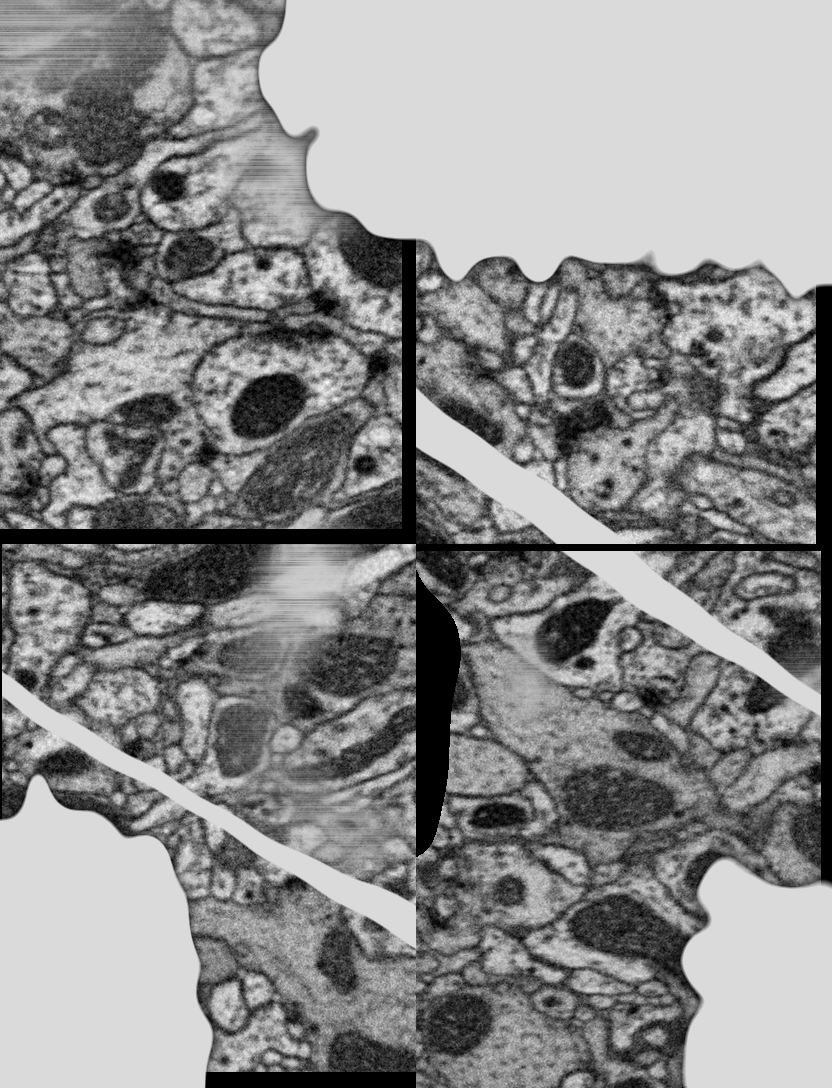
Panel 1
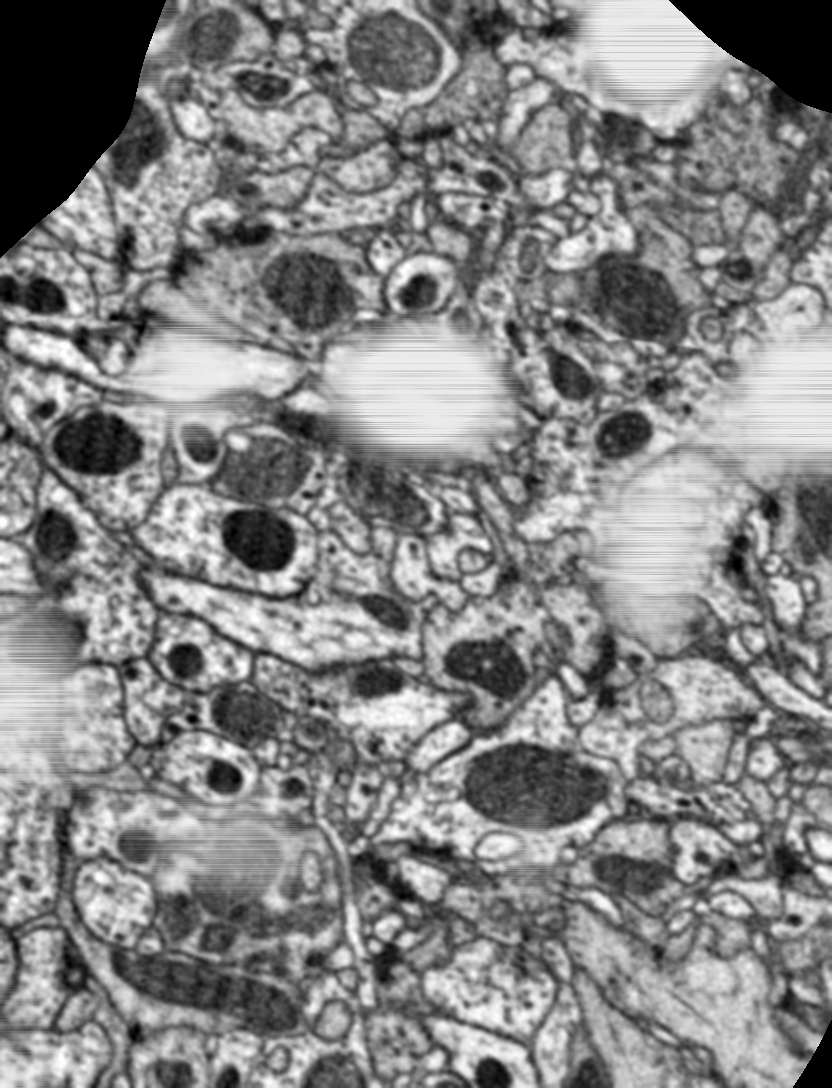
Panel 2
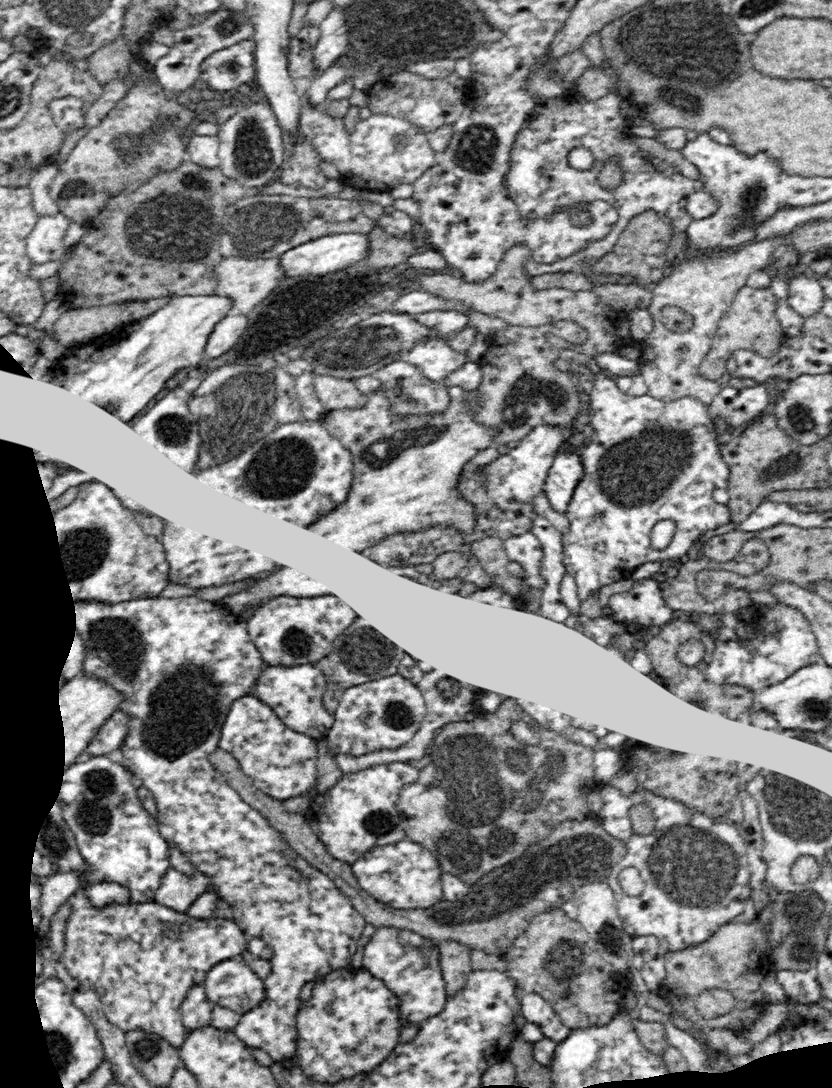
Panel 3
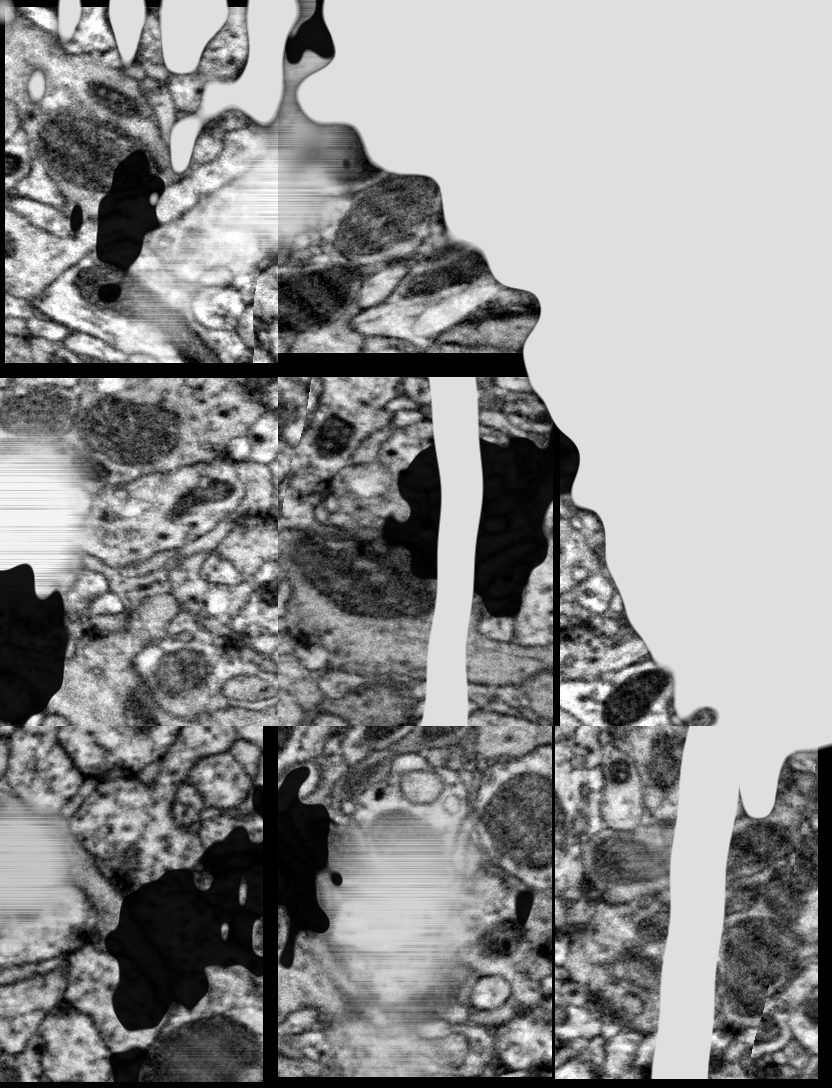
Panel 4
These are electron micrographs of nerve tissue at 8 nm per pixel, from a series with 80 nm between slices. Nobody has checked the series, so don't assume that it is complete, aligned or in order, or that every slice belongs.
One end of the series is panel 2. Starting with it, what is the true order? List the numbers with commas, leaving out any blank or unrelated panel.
2, 3, 4, 1

